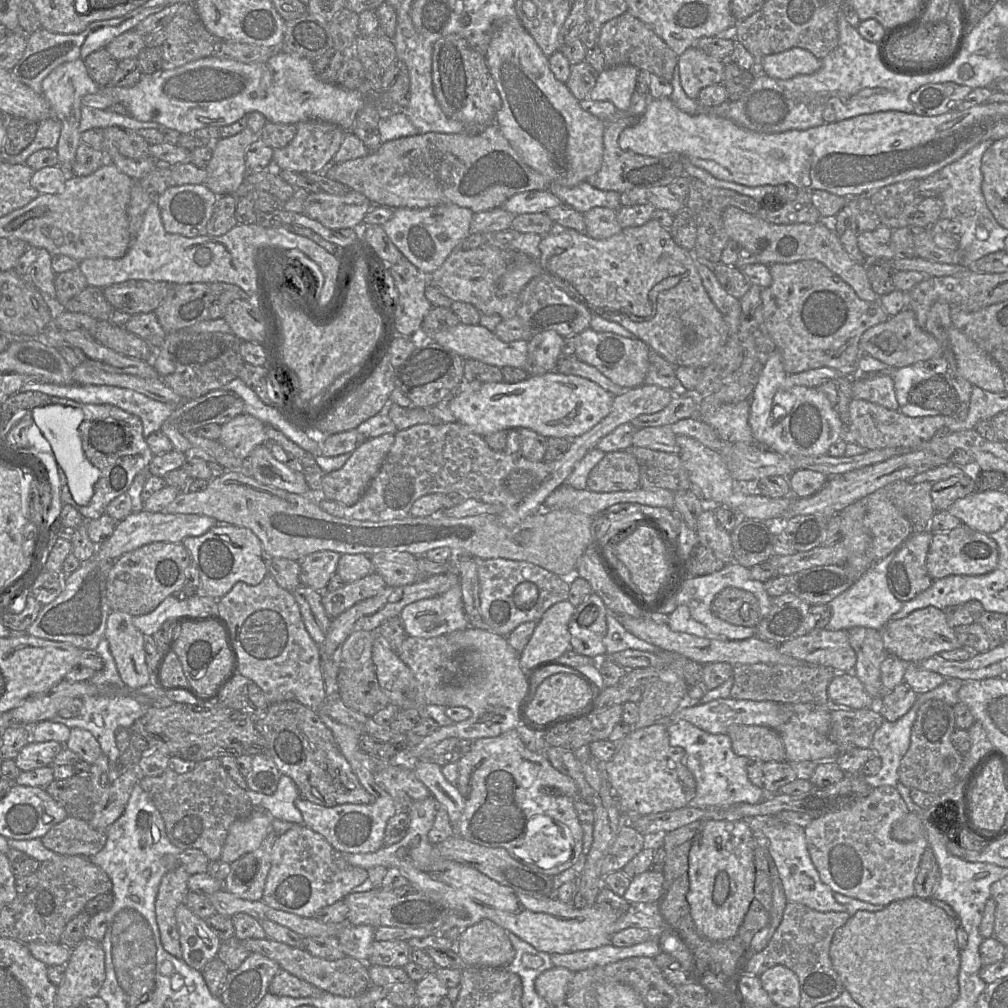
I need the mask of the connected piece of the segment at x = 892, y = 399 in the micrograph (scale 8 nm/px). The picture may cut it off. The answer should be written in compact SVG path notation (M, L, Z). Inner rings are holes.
M867 373L853 379L852 399L866 400L890 410L899 410L894 381L889 373Z

